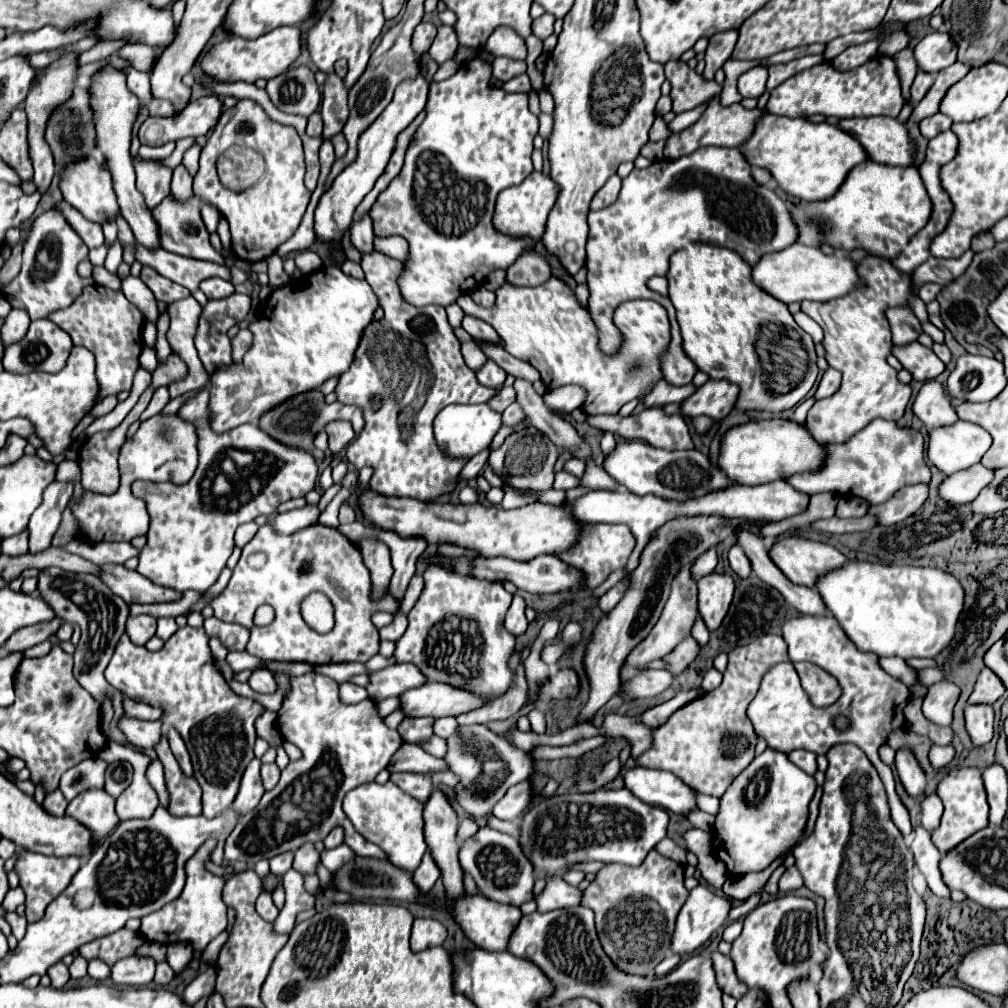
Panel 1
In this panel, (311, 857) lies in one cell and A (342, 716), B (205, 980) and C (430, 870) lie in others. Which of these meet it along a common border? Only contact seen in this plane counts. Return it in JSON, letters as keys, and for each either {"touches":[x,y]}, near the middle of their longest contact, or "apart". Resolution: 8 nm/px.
{"A":{"touches":[303,844]},"B":"apart","C":"apart"}

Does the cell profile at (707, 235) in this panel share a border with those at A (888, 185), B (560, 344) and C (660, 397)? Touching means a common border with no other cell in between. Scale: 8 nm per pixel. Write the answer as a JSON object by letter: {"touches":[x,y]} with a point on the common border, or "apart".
{"A":{"touches":[792,221]},"B":{"touches":[622,334]},"C":{"touches":[675,384]}}

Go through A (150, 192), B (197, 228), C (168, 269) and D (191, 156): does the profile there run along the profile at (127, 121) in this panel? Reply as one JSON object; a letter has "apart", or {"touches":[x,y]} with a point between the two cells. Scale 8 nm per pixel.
{"A":{"touches":[137,187]},"B":{"touches":[157,227]},"C":{"touches":[146,246]},"D":"apart"}

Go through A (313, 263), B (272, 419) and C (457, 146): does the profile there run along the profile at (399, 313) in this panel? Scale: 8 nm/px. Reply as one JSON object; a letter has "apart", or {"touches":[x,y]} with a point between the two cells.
{"A":"apart","B":{"touches":[362,415]},"C":{"touches":[408,302]}}

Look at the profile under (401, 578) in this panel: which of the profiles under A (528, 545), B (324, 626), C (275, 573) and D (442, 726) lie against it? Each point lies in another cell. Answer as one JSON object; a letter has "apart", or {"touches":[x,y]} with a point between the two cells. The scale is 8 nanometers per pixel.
{"A":{"touches":[406,537]},"B":"apart","C":{"touches":[393,598]},"D":"apart"}

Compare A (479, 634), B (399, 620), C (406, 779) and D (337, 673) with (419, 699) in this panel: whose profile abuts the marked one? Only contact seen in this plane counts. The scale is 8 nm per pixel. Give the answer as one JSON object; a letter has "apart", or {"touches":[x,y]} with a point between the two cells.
{"A":{"touches":[458,688]},"B":"apart","C":"apart","D":"apart"}

